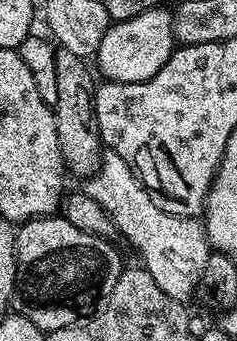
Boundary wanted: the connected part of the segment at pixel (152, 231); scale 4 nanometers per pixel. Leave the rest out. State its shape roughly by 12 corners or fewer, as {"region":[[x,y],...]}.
{"region":[[110,152],[85,192],[165,296],[187,304],[207,231],[153,204]]}

